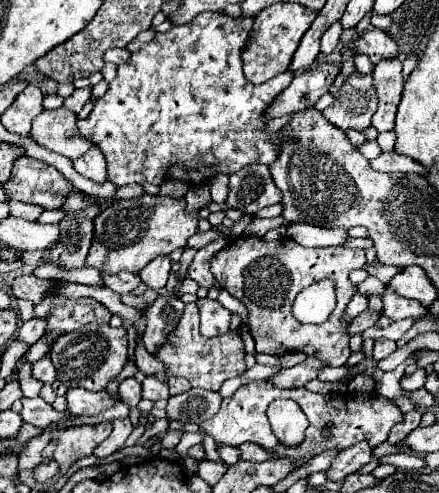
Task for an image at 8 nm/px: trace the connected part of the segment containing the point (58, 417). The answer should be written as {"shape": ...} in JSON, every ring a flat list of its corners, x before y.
{"shape":[[36,397,36,399,22,399,22,411,20,411,20,417,26,421,26,423,32,423,32,425,38,425,42,429,54,425,54,423,60,423,62,419,70,419,72,415,68,415,68,411,56,411,50,403,46,403,42,397]]}

